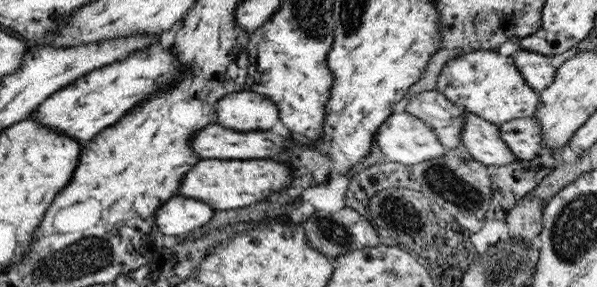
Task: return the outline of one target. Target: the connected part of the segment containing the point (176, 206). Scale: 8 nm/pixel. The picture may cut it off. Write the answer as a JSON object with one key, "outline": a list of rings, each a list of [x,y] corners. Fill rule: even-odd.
{"outline":[[[176,196],[158,208],[154,217],[155,226],[164,236],[187,235],[196,229],[210,225],[214,212],[210,204],[198,202],[194,198]]]}

